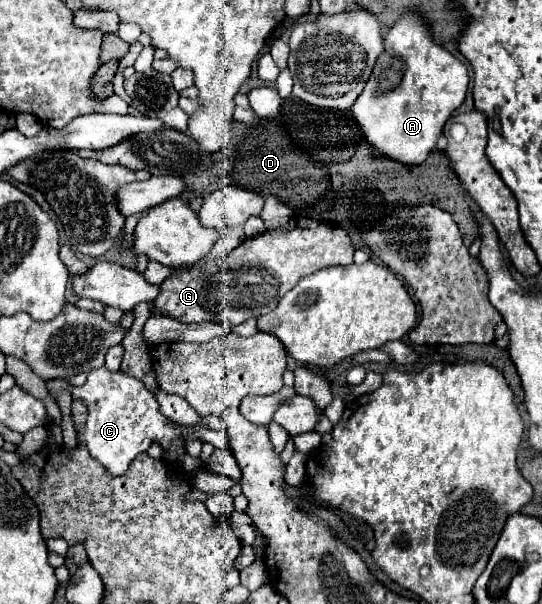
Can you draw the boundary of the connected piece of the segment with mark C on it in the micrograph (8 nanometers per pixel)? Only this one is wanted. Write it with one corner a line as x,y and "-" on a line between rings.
105,366
97,368
89,372
87,382
83,386
75,386
71,394
73,398
81,398
89,410
85,432
79,440
87,446
91,458
109,472
109,476
125,474
129,464
145,452
151,442
159,442
167,448
169,442
179,436
173,424
167,424
167,418
159,412
159,404
145,384
123,370
111,372

